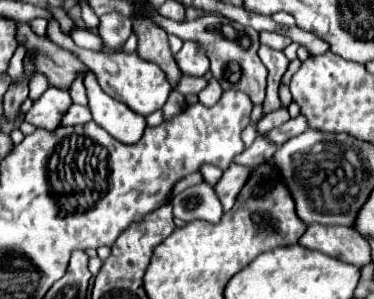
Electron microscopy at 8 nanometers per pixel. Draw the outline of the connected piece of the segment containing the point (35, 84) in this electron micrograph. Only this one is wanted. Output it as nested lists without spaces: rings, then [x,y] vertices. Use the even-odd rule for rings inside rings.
[[[36,73],[29,82],[29,98],[32,101],[37,100],[49,86],[48,79],[44,75]]]

